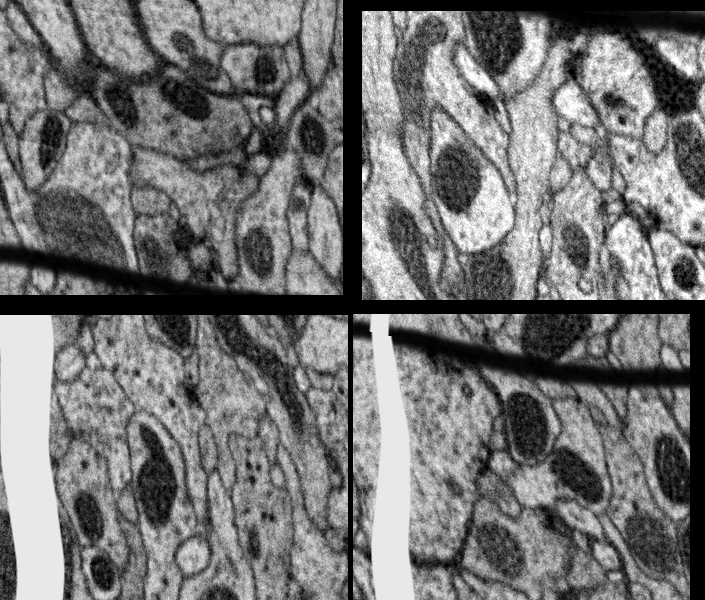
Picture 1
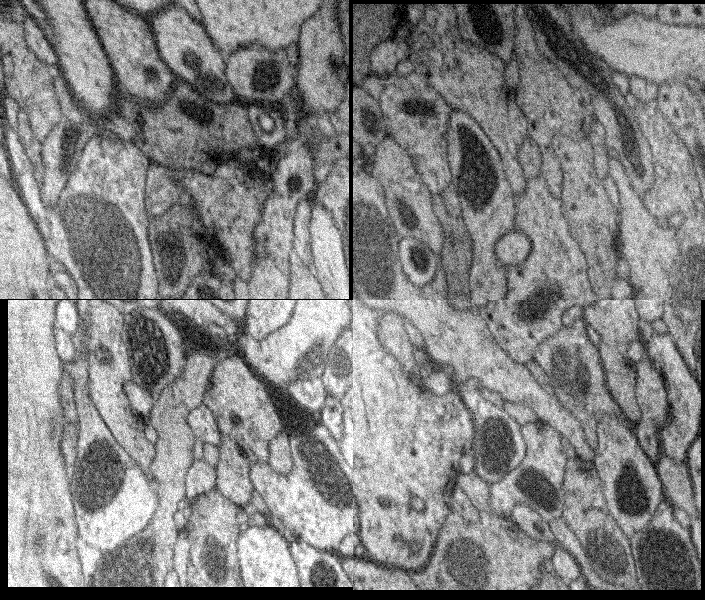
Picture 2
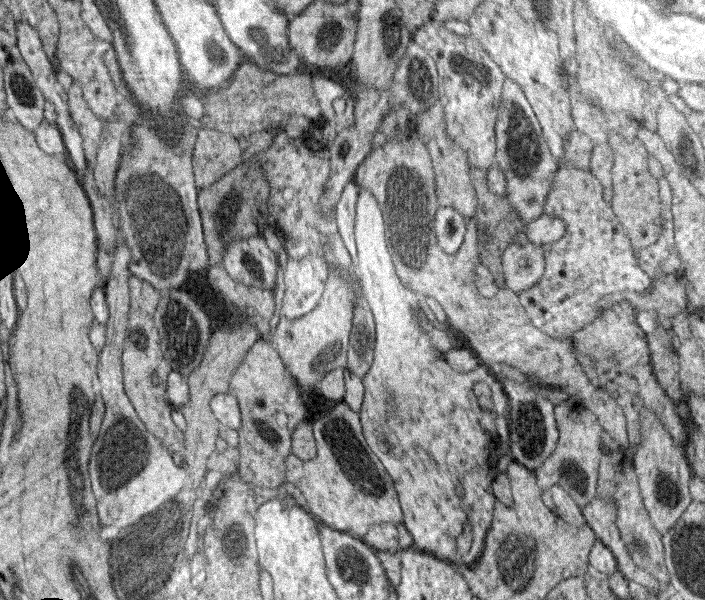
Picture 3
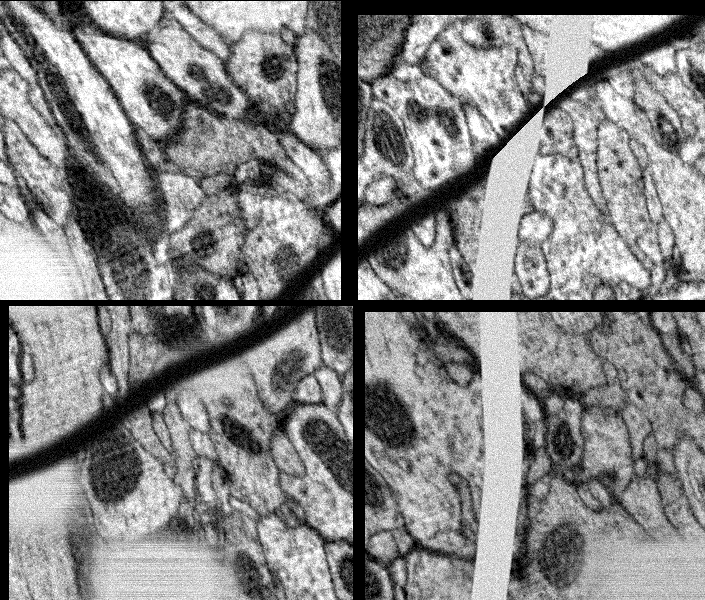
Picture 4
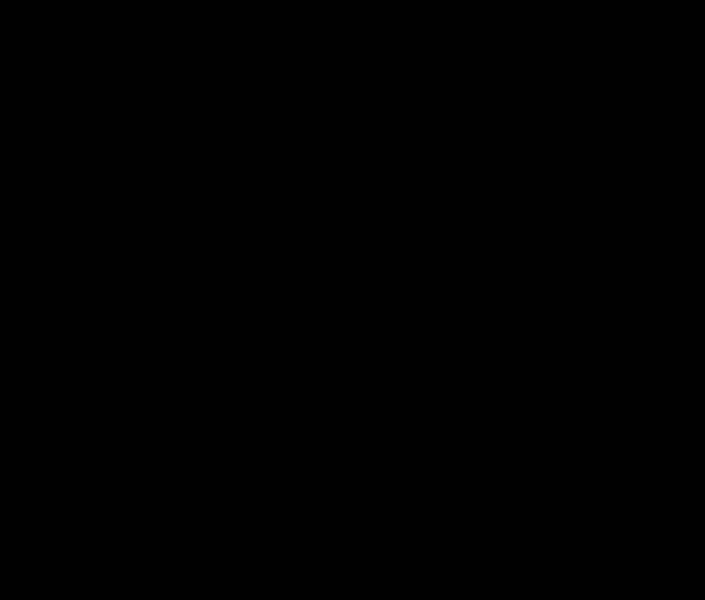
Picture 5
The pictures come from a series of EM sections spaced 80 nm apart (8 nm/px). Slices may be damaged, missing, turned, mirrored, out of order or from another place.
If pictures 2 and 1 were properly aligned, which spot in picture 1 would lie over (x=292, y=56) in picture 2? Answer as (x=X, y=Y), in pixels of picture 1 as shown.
(x=292, y=46)

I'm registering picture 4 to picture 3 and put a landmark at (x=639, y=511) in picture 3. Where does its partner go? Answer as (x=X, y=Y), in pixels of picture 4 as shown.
(x=681, y=504)

